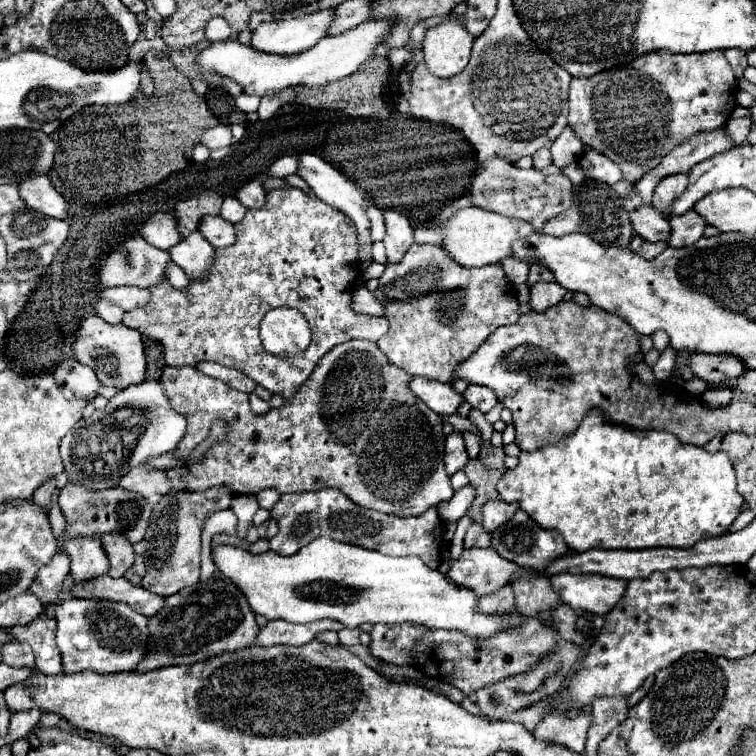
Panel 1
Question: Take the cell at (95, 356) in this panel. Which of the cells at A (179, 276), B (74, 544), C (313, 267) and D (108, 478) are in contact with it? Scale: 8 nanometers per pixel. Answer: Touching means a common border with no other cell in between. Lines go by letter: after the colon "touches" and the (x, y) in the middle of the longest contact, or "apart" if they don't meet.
A: apart
B: apart
C: touches (134, 329)
D: touches (133, 384)

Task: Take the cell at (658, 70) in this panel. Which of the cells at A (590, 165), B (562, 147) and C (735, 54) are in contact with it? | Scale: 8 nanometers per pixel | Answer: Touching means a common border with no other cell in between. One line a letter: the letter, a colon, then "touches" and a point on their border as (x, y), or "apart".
A: touches (601, 153)
B: touches (576, 134)
C: touches (730, 65)

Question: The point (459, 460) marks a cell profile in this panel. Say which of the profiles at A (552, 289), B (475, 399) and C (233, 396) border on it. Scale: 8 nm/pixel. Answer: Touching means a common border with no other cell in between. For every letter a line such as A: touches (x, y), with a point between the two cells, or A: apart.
A: apart
B: apart
C: touches (443, 458)

